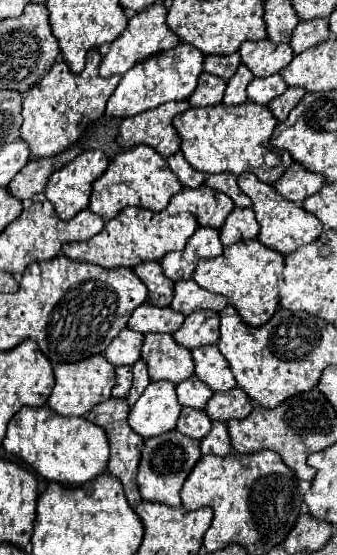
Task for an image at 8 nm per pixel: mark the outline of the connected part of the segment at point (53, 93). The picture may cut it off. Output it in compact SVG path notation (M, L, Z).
M90 49L88 59L86 59L86 69L82 73L72 73L68 69L68 63L58 61L52 65L50 73L34 85L26 97L24 97L24 125L20 129L20 137L30 143L30 159L40 159L40 157L52 157L62 151L66 151L70 145L74 145L84 133L86 127L100 119L104 115L106 103L110 95L114 93L116 85L120 83L120 75L114 77L100 77L98 67L100 67L100 51Z

